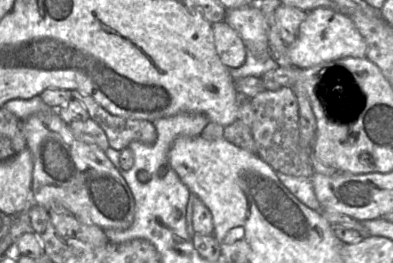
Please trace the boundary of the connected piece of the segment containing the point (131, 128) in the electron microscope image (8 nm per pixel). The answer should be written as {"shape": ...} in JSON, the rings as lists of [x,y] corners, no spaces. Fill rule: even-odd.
{"shape":[[[71,90],[73,99],[79,100],[87,109],[90,118],[105,132],[109,146],[121,151],[132,141],[152,144],[157,139],[157,132],[151,121],[124,118],[110,114],[91,96],[77,90]]]}

